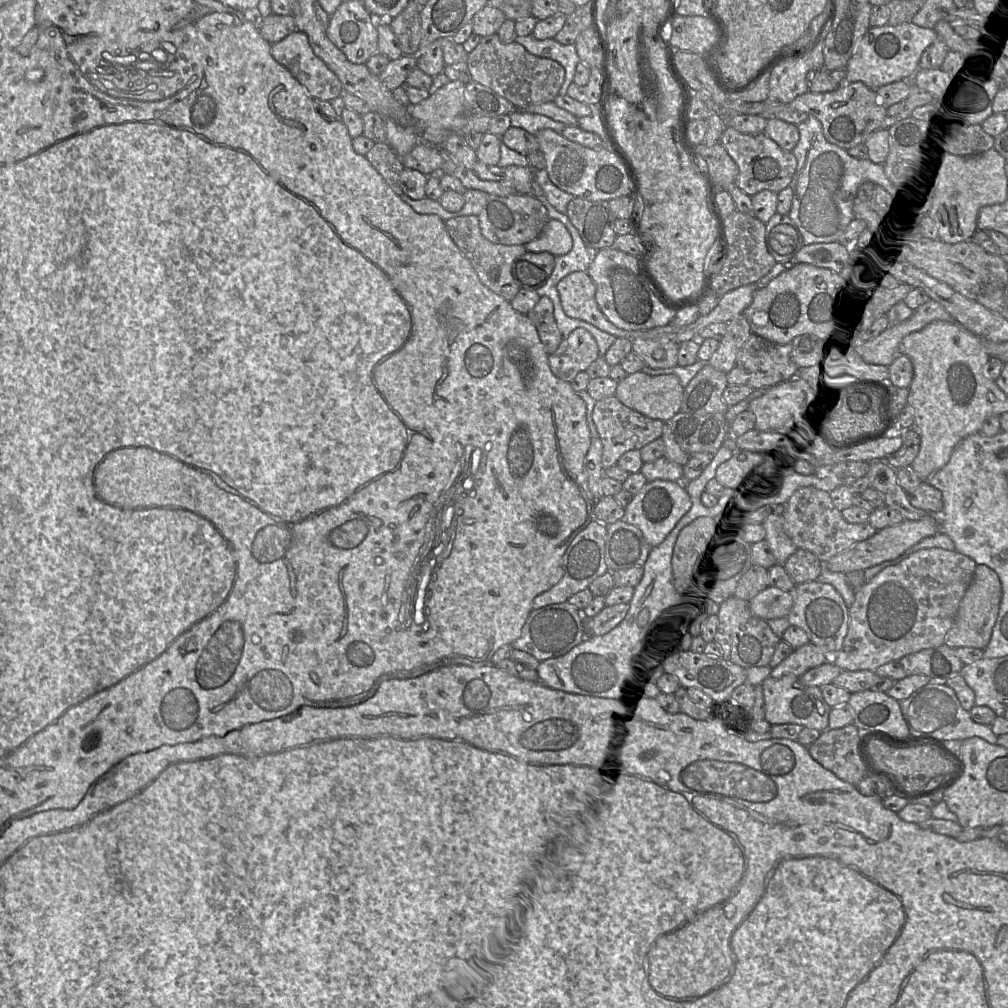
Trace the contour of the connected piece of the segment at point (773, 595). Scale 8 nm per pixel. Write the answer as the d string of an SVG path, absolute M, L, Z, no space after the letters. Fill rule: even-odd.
M766 587L749 602L752 614L765 621L787 617L793 606L793 594L776 587Z

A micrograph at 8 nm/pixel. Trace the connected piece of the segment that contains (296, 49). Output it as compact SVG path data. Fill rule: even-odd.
M296 30L272 44L271 54L307 89L314 100L331 101L344 93L337 76L313 52L306 33Z

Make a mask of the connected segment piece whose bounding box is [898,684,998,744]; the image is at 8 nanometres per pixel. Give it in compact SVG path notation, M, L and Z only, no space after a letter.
M927 684L898 702L910 734L930 735L943 741L964 741L971 737L978 737L991 744L997 744L998 736L991 727L974 722L969 711L962 707L955 691L945 684Z

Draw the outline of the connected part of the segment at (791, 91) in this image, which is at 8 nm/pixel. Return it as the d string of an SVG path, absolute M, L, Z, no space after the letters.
M823 41L808 53L782 61L770 71L767 101L790 103L809 91L809 73L824 67Z

